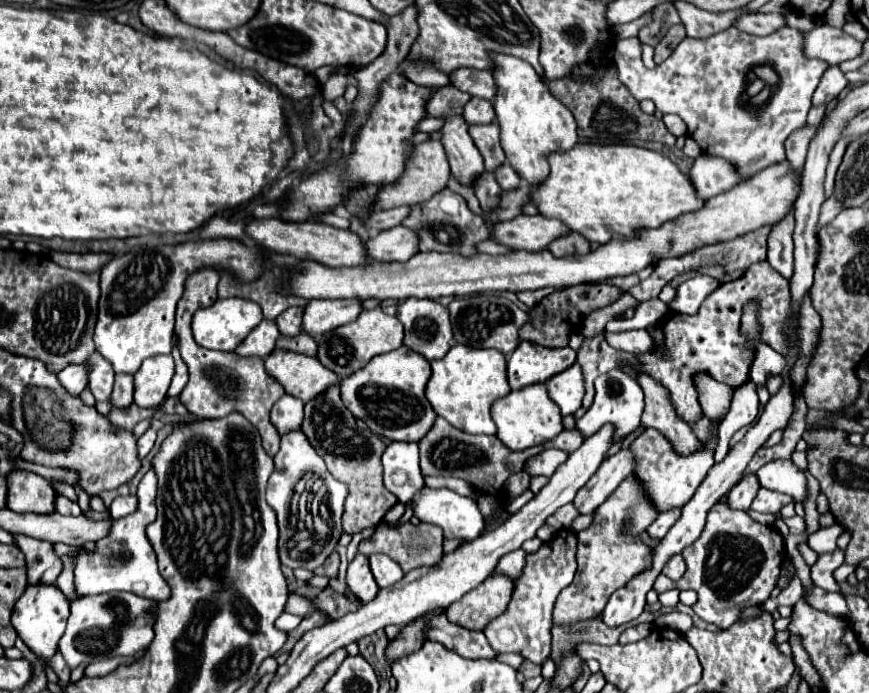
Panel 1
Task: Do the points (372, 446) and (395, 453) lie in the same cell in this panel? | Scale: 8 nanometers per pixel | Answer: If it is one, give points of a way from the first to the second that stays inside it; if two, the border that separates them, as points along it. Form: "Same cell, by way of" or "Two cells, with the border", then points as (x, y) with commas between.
Two cells, with the border (387, 445), (381, 457), (383, 483), (387, 491), (390, 491), (391, 495), (395, 496), (397, 502)

